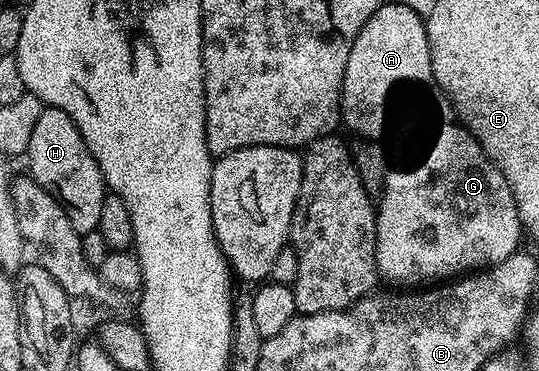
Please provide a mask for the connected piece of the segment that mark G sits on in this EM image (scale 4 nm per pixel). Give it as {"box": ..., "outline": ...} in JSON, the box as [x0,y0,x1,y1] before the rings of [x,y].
{"box":[376,124,522,287],"outline":[[[441,124],[440,130],[409,159],[405,165],[389,168],[388,177],[384,180],[384,187],[378,197],[376,209],[376,272],[381,278],[393,281],[396,287],[424,287],[429,283],[444,283],[449,279],[459,278],[473,271],[488,268],[490,265],[502,263],[511,253],[521,248],[522,226],[520,212],[516,206],[516,200],[512,194],[512,188],[508,186],[508,180],[498,171],[498,167],[487,155],[484,149],[477,143],[475,137],[464,128],[463,124]]]}

